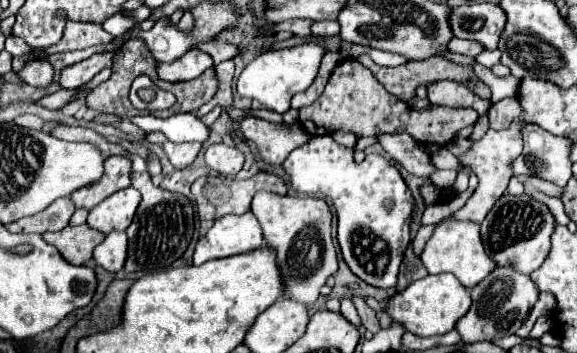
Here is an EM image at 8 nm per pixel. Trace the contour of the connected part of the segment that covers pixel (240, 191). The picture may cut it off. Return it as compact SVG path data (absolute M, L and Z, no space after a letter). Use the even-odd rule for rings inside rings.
M257 173L255 177L251 179L245 179L245 181L239 181L239 179L227 179L227 177L201 177L193 183L191 187L191 193L197 201L197 207L199 207L199 223L201 223L201 235L205 235L211 225L223 217L225 213L235 213L235 215L241 215L245 211L251 209L251 199L257 191L273 191L273 193L279 193L279 195L285 195L287 193L287 185L281 177L277 175L267 175L267 173Z

